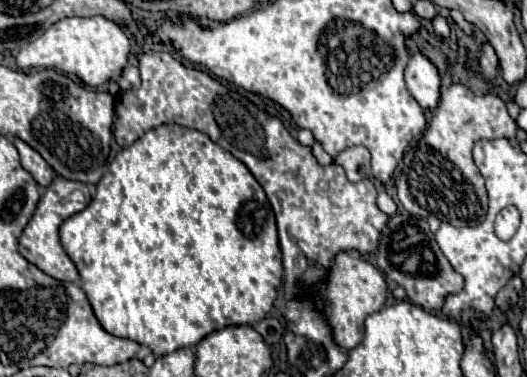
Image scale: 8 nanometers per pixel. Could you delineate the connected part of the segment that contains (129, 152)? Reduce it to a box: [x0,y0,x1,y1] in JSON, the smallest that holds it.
[59,123,283,355]

